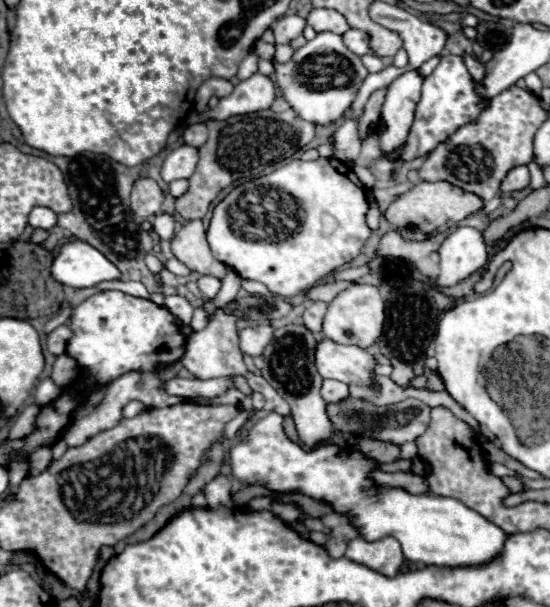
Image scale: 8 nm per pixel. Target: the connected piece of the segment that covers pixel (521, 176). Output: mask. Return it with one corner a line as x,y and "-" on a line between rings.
520,166
520,168
512,168
512,172
508,172
508,176
502,180
502,186
500,186
500,192
518,192
518,190
524,190
530,182
530,174
528,174
528,168
526,166

